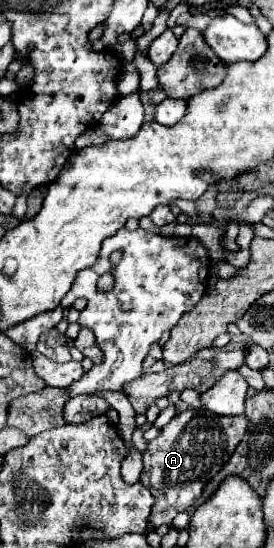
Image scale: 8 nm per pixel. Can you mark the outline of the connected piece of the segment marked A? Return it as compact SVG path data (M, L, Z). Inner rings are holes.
M188 410L188 414L174 416L170 424L162 428L162 434L148 444L148 452L144 452L140 482L156 496L150 526L172 524L178 512L188 510L202 496L210 478L226 464L226 458L230 460L246 430L248 418L244 414L216 416L208 410Z

